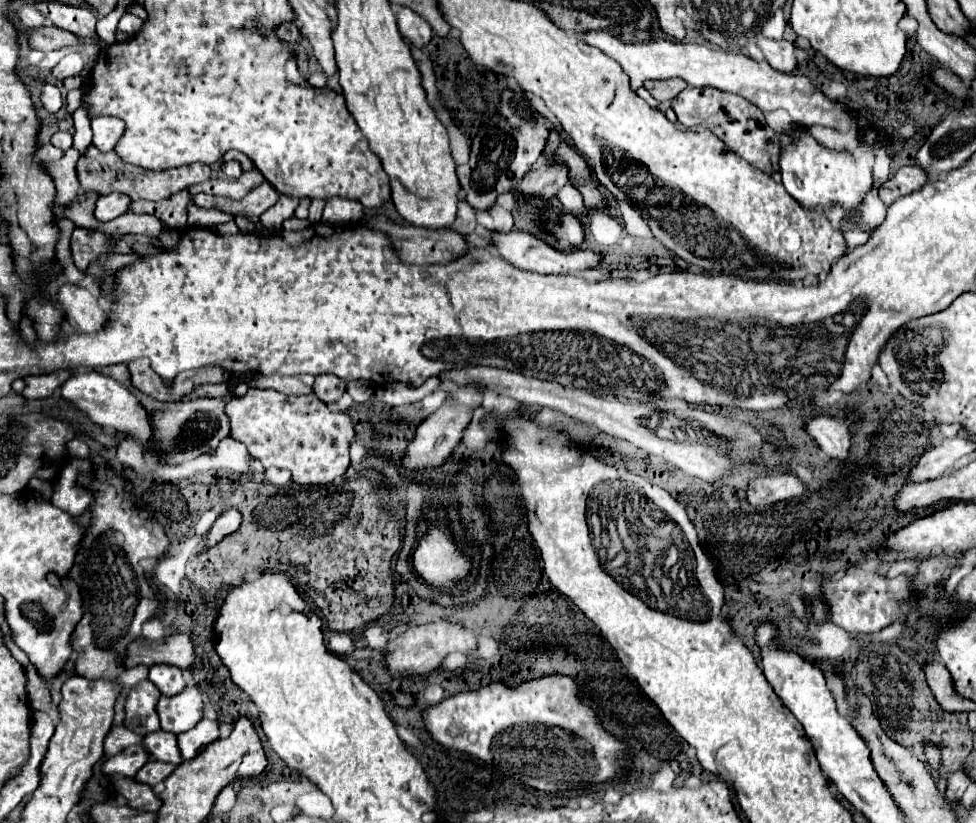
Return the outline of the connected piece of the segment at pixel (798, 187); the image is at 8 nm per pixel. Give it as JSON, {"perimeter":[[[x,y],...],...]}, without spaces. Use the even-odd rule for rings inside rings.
{"perimeter":[[[806,130],[796,132],[790,146],[782,146],[780,174],[786,192],[804,208],[834,208],[840,206],[848,214],[854,214],[862,204],[866,192],[872,188],[872,164],[874,150],[880,146],[876,134],[868,132],[864,142],[854,152],[836,152],[820,146]]]}

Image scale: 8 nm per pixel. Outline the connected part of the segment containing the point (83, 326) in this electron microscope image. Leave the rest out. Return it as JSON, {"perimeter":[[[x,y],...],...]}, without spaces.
{"perimeter":[[[62,286],[58,292],[58,302],[66,312],[68,324],[78,334],[94,334],[106,328],[108,314],[98,304],[92,292],[76,286]]]}

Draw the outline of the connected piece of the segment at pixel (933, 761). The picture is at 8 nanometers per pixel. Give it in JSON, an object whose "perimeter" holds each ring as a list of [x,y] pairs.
{"perimeter":[[[928,744],[924,758],[926,758],[926,762],[930,762],[932,770],[938,770],[938,766],[940,766],[940,750],[938,750],[938,746]]]}

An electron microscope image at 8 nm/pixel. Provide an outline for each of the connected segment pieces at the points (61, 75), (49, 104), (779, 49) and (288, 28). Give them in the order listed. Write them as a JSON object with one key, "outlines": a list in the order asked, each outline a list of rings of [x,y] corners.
{"outlines":[[[[72,52],[72,54],[68,54],[66,58],[62,58],[62,60],[58,62],[58,66],[52,68],[52,74],[54,74],[58,80],[64,80],[64,78],[68,78],[68,76],[80,76],[82,70],[84,70],[84,60],[82,60],[82,56],[76,54],[76,52]]],[[[46,84],[42,89],[42,102],[50,112],[58,112],[62,106],[62,94],[59,88],[52,84]]],[[[758,36],[758,46],[764,52],[764,56],[772,68],[776,68],[780,72],[794,72],[796,70],[798,60],[796,60],[794,44],[790,44],[786,40],[778,42],[778,40],[768,40],[764,36]]],[[[284,22],[284,24],[276,26],[274,34],[276,34],[276,38],[278,38],[278,40],[290,42],[290,44],[296,44],[298,40],[302,40],[302,38],[304,38],[304,36],[302,36],[302,32],[300,32],[300,28],[298,28],[294,22]]]]}

